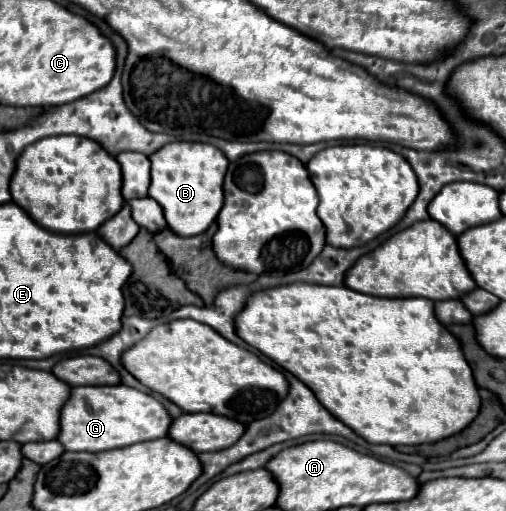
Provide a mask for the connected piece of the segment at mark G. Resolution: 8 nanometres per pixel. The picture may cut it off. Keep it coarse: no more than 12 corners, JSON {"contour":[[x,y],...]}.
{"contour":[[78,386],[60,412],[66,452],[164,438],[172,418],[136,388]]}

